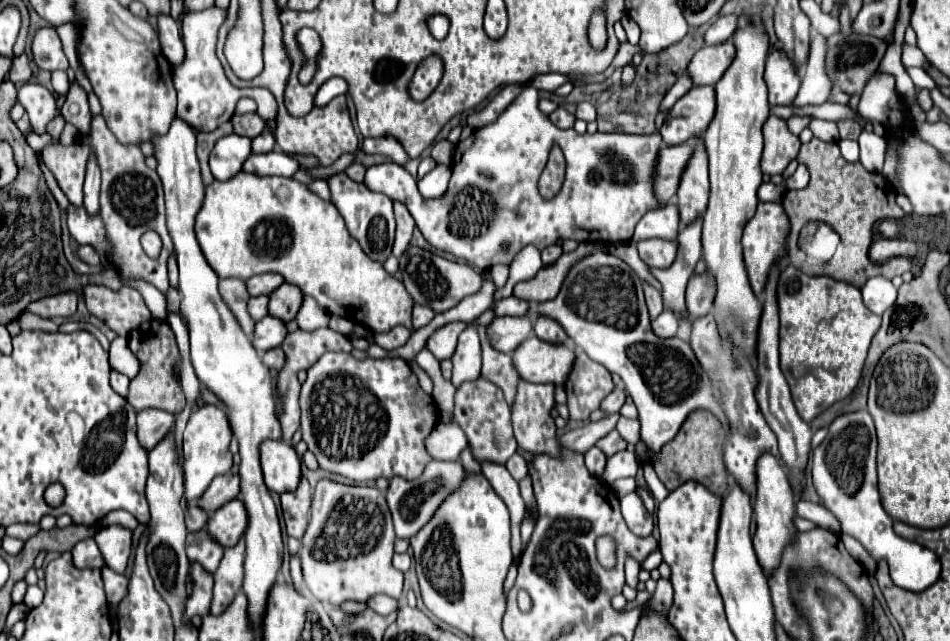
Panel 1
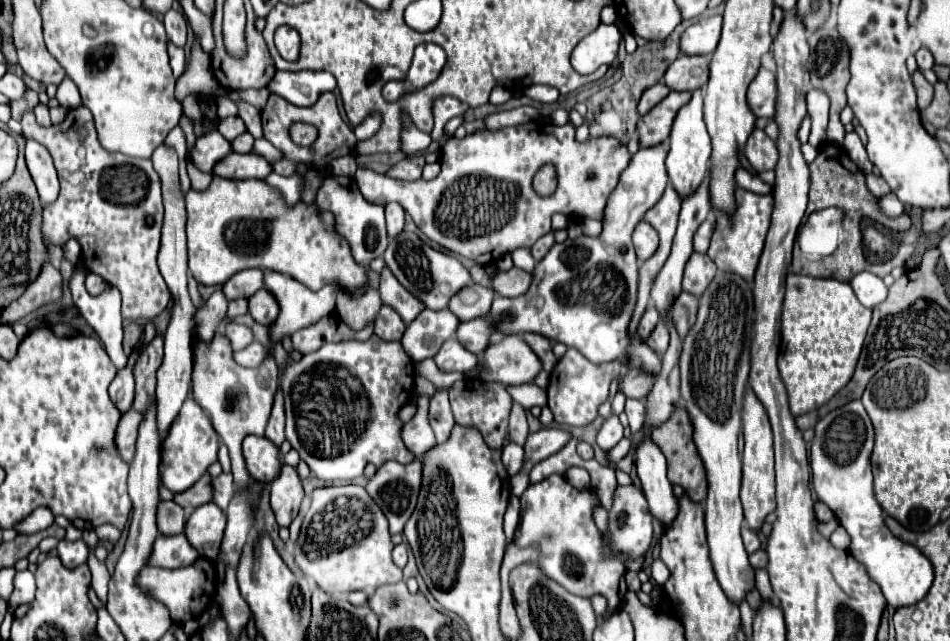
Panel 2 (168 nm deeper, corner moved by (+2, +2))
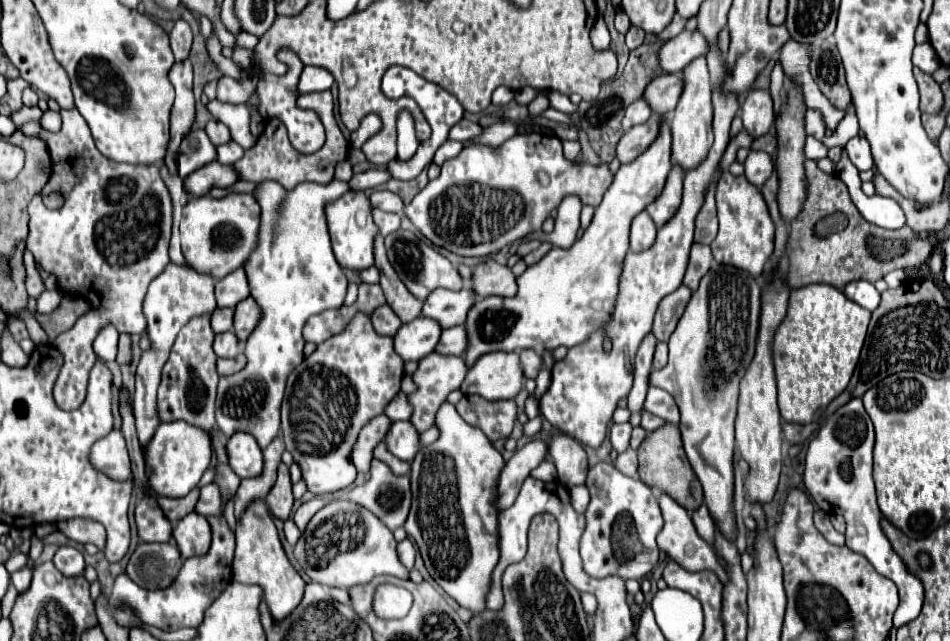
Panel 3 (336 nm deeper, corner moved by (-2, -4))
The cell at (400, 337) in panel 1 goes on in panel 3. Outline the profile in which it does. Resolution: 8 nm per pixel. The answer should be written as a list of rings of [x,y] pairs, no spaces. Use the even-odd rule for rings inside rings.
[[[381,305],[373,311],[371,315],[371,321],[373,321],[373,327],[379,335],[387,335],[387,337],[393,337],[395,331],[401,327],[401,321],[399,317],[393,313],[393,309],[389,305]]]

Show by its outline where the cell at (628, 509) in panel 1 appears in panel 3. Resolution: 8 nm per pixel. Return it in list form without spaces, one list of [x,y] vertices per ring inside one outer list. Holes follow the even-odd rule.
[[[597,463],[589,469],[585,481],[591,501],[585,511],[587,527],[581,535],[583,569],[591,577],[617,575],[621,579],[643,579],[659,561],[655,543],[663,517],[655,491],[641,479],[625,477],[611,463]]]

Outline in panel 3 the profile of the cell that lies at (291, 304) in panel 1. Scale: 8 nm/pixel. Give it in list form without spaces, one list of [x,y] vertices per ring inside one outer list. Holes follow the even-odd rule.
[[[247,297],[245,301],[239,301],[235,305],[235,313],[233,313],[233,331],[237,335],[237,339],[243,343],[249,333],[253,331],[253,327],[257,325],[261,317],[261,309],[257,307],[253,297]]]

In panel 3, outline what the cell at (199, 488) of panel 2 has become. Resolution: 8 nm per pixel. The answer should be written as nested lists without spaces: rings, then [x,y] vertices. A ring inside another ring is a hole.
[[[193,489],[189,495],[181,497],[181,499],[157,497],[157,503],[159,503],[159,507],[163,509],[165,517],[167,517],[171,523],[177,523],[177,521],[181,521],[187,513],[193,511],[193,507],[195,507],[195,503],[197,503],[197,497],[199,497],[199,489]]]

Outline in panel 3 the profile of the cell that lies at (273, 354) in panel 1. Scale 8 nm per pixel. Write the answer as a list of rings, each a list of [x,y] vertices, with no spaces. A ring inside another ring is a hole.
[[[237,355],[235,359],[219,359],[217,361],[217,373],[223,377],[223,375],[231,375],[231,373],[237,373],[241,371],[245,365],[245,355]]]

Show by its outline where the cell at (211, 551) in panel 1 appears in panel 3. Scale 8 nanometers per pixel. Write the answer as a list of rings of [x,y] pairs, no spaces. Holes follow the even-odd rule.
[[[173,541],[167,543],[139,543],[129,557],[125,573],[133,583],[145,589],[165,589],[173,583],[183,559]]]

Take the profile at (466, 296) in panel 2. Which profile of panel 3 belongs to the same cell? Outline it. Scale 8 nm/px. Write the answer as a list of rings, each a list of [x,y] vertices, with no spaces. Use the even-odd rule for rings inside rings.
[[[469,287],[461,291],[435,289],[425,299],[421,315],[435,319],[441,325],[441,329],[447,329],[453,325],[463,325],[467,311],[473,307],[473,303],[475,303],[475,293]]]

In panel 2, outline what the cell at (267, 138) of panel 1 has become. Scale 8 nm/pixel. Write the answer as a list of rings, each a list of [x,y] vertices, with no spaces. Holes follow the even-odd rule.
[[[243,133],[233,141],[233,151],[237,151],[237,153],[253,151],[253,143],[255,143],[255,137],[251,133]]]

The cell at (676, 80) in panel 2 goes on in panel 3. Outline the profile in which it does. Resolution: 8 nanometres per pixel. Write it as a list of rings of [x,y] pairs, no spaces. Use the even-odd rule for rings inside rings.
[[[679,73],[659,75],[645,87],[643,99],[651,107],[653,113],[667,115],[667,113],[671,113],[675,109],[675,105],[679,101],[681,85],[683,85],[683,81],[681,81]]]

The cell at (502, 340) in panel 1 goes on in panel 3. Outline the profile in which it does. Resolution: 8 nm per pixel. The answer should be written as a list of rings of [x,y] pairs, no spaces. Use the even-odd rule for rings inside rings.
[[[449,327],[441,331],[441,341],[437,343],[437,353],[441,355],[461,355],[467,347],[467,335],[465,327]]]

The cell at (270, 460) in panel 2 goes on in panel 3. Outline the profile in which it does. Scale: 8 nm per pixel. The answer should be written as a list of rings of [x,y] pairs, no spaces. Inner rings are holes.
[[[233,433],[225,441],[229,467],[241,477],[257,477],[263,471],[263,455],[249,433]]]

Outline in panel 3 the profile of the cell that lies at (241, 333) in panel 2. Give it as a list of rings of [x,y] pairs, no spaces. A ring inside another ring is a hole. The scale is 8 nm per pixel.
[[[227,331],[227,333],[215,335],[213,351],[215,351],[217,357],[237,357],[237,353],[241,351],[241,345],[239,345],[235,333]]]

